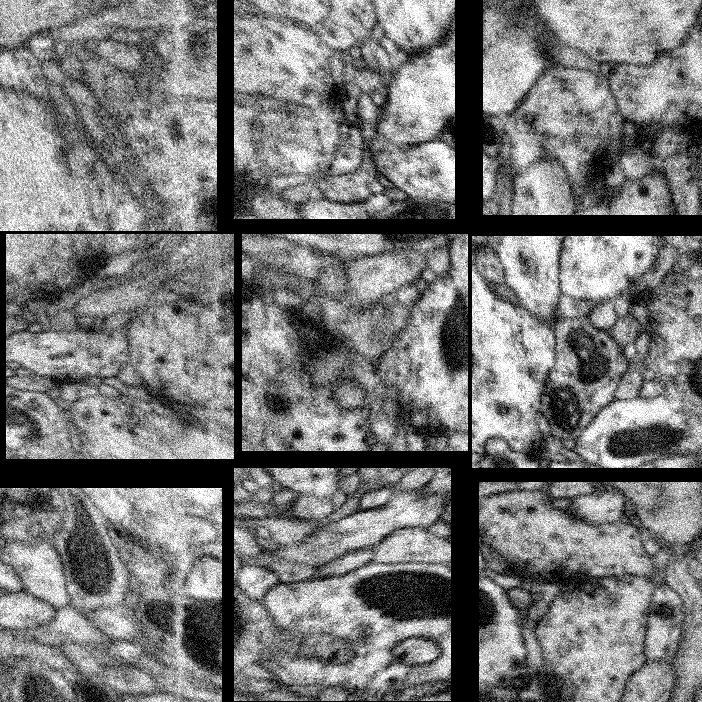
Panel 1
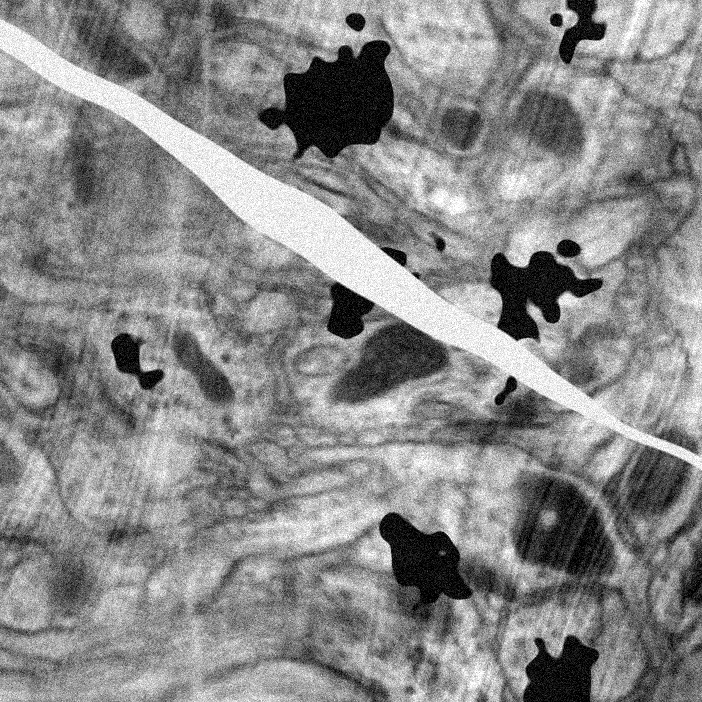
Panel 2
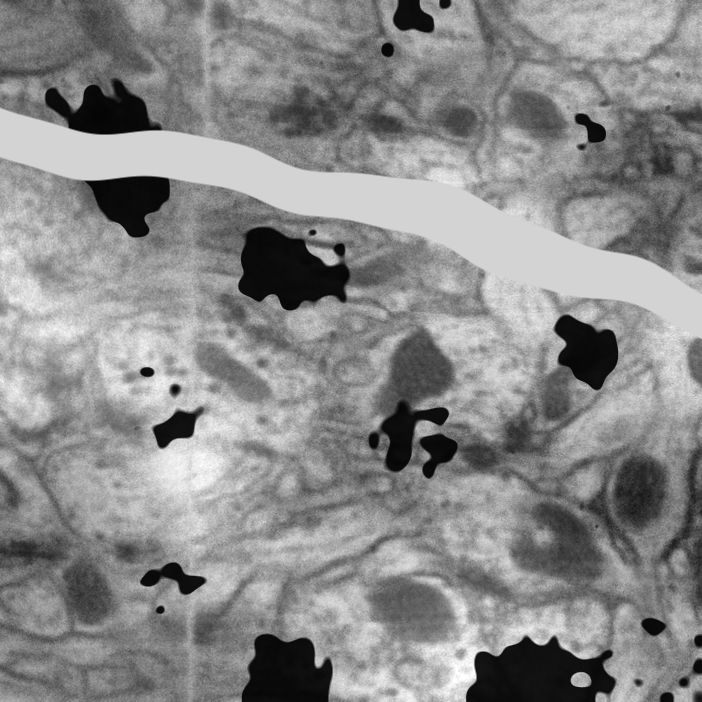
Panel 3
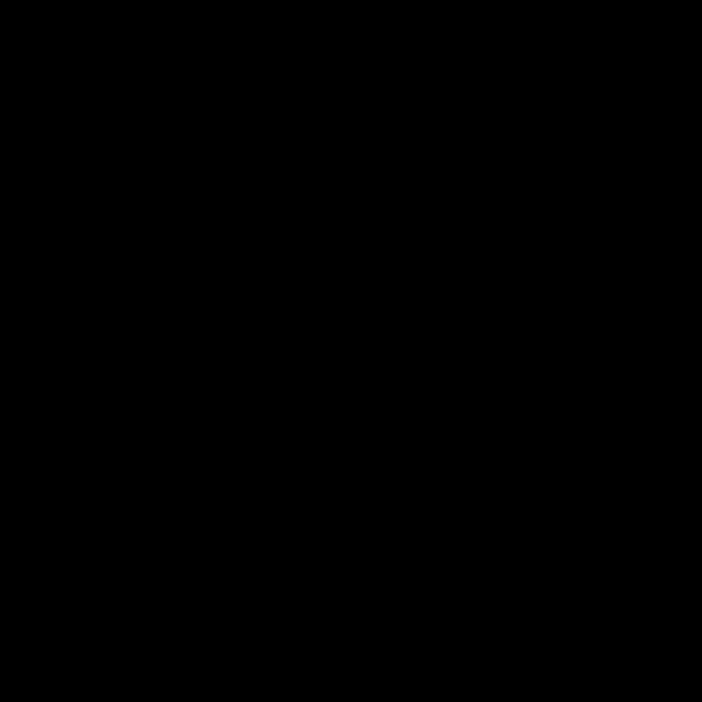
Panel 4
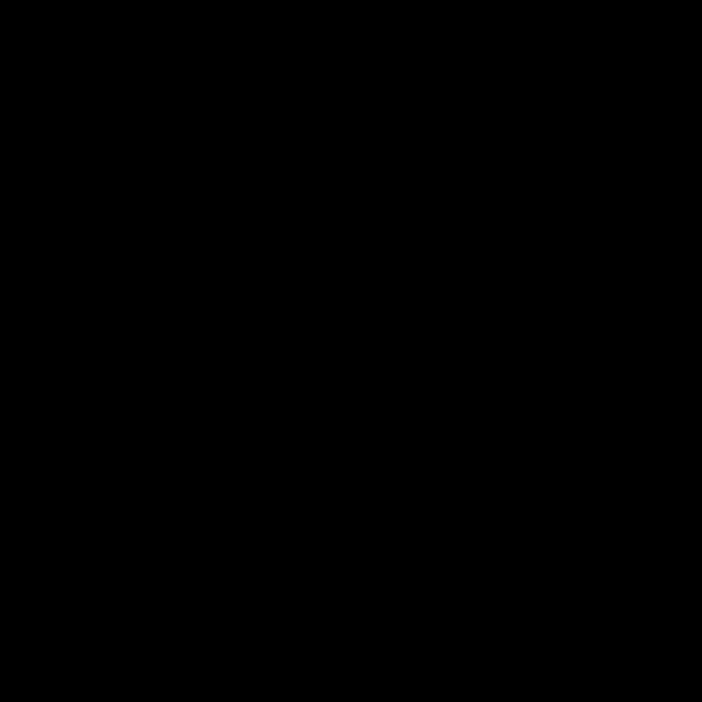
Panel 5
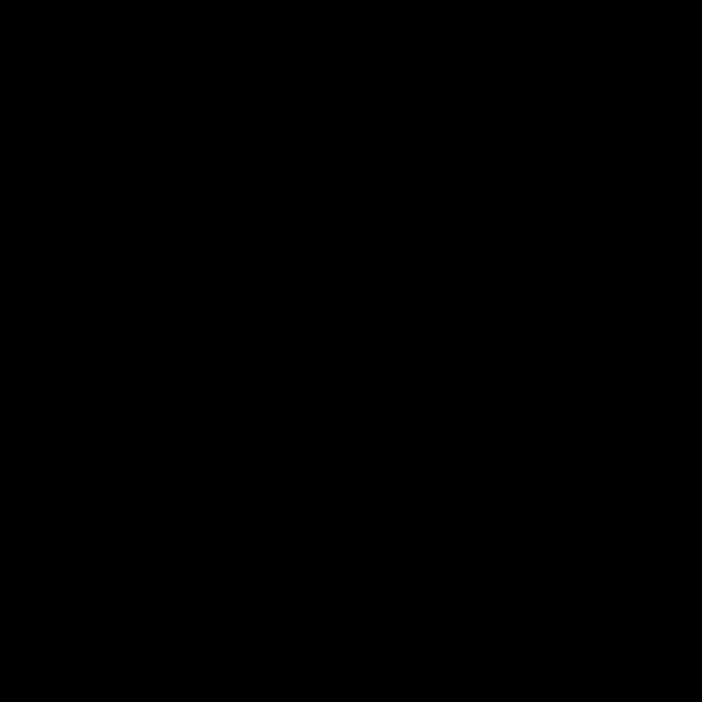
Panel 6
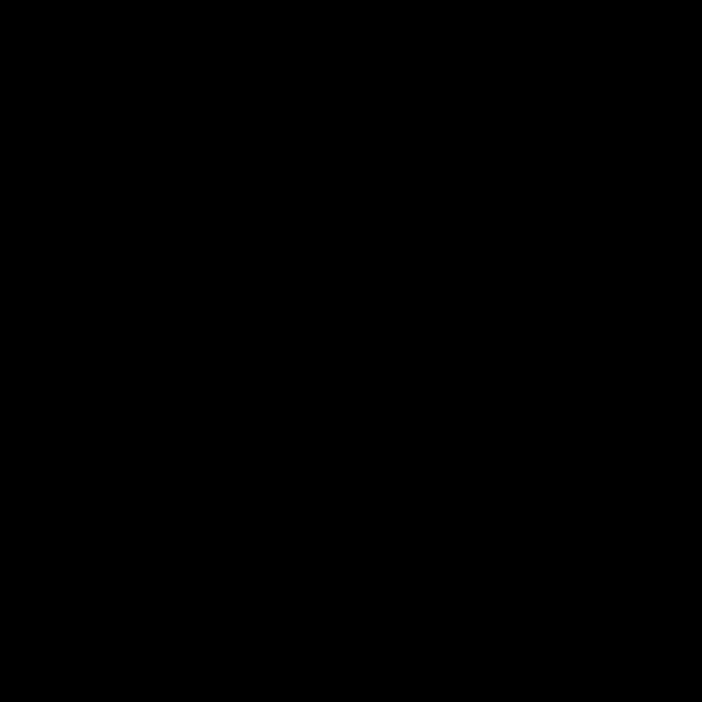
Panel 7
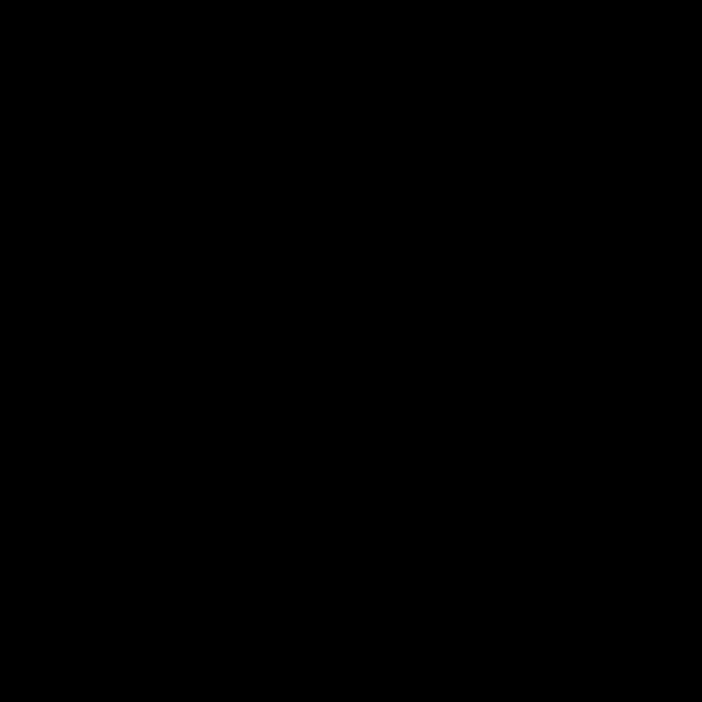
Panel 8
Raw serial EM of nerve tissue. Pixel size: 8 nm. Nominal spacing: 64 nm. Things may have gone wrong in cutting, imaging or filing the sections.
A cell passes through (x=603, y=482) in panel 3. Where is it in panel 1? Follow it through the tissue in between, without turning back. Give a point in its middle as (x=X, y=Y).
(x=606, y=507)

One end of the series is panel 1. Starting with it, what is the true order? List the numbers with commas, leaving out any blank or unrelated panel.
1, 3, 2

